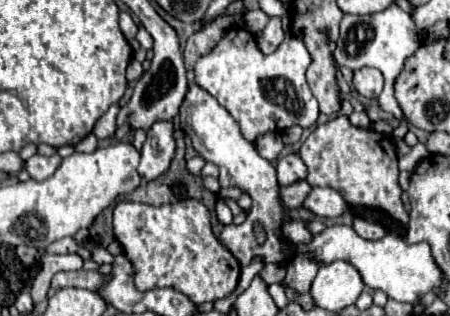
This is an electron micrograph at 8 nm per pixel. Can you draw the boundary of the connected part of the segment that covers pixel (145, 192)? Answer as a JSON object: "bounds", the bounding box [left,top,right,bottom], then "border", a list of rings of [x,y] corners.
{"bounds":[130,130,222,236],"border":[[[178,130],[174,132],[176,136],[176,156],[168,168],[168,172],[164,172],[162,176],[158,176],[152,182],[142,184],[130,198],[134,202],[146,202],[152,206],[162,206],[162,204],[172,204],[176,200],[182,198],[196,198],[198,202],[202,202],[210,212],[212,212],[212,230],[216,236],[220,236],[222,232],[222,224],[218,222],[216,214],[214,214],[214,206],[216,206],[216,194],[212,194],[210,190],[204,188],[202,178],[200,176],[192,176],[186,170],[186,160],[184,160],[184,132]]]}

